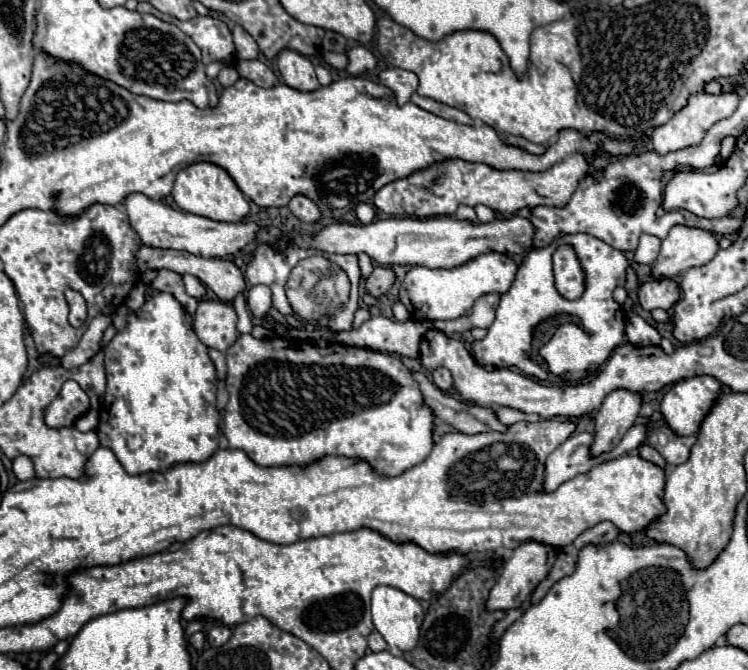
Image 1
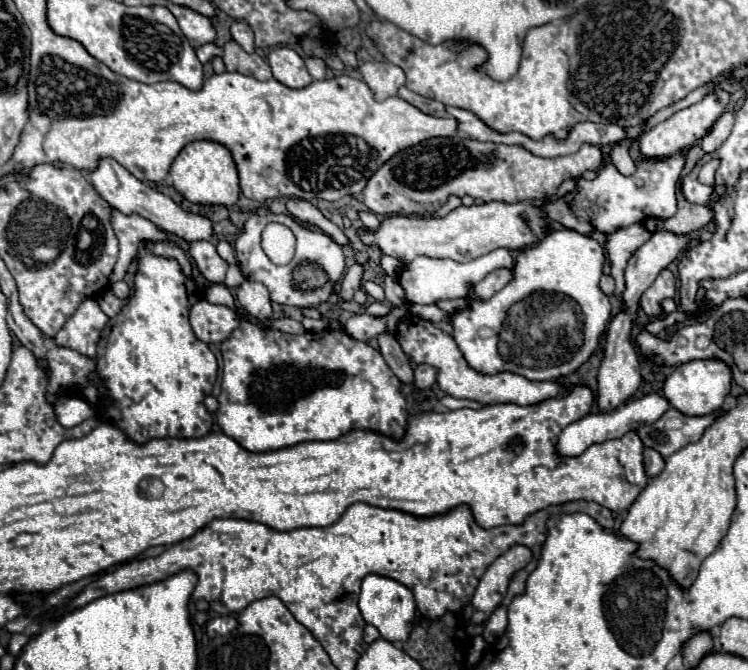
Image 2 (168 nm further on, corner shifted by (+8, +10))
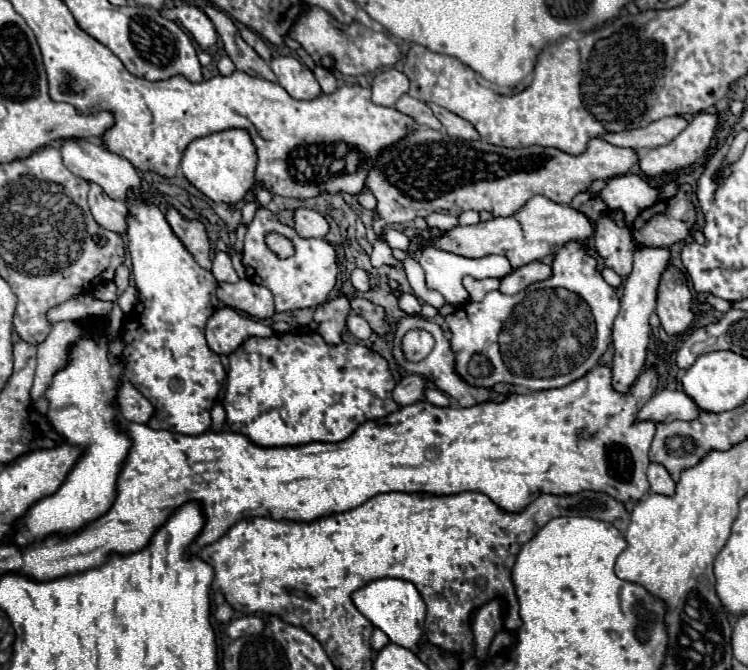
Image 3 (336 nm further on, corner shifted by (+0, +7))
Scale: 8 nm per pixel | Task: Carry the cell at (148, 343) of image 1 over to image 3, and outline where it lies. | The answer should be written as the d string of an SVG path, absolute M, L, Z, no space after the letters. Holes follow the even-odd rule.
M130 192L128 198L130 216L128 216L128 252L132 258L132 274L140 294L136 310L124 322L126 332L126 348L122 352L124 360L124 378L134 384L146 396L146 400L154 406L154 414L148 420L148 426L154 430L170 430L170 432L186 432L188 436L200 436L208 432L212 426L210 410L214 400L224 384L226 372L220 362L220 356L212 352L204 338L204 326L210 316L218 308L218 302L212 296L212 288L218 286L210 270L204 270L196 264L196 260L186 252L182 242L170 232L164 214L158 206L142 202Z

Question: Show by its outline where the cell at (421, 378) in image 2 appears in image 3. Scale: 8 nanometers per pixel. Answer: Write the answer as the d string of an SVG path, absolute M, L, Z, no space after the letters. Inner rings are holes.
M410 374L410 376L404 376L396 388L394 388L394 400L400 404L400 406L408 406L408 404L416 404L416 402L422 402L426 396L426 380L420 378L418 374Z

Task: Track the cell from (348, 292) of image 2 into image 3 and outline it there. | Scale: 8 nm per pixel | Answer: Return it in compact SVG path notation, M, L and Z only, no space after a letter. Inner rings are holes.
M346 294L318 306L314 312L314 320L320 324L320 330L318 330L320 336L328 344L340 344L342 340L340 336L342 336L342 330L346 328L346 320L350 314L352 314L352 306Z

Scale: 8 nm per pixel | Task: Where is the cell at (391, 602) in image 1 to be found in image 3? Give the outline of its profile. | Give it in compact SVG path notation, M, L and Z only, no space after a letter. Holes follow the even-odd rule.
M380 578L374 580L370 584L366 584L364 588L360 588L354 596L352 596L356 608L376 626L380 628L390 642L404 646L404 648L414 648L420 638L422 638L422 630L424 630L424 616L426 616L426 606L422 596L418 594L418 590L414 588L412 582L406 580L398 580L398 578Z

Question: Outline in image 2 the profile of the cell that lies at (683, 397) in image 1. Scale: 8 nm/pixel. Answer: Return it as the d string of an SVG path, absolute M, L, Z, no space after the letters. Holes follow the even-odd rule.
M702 359L702 361L688 361L678 365L674 373L664 383L664 397L670 401L672 407L682 411L684 415L708 415L722 407L726 395L732 387L732 371L720 359Z

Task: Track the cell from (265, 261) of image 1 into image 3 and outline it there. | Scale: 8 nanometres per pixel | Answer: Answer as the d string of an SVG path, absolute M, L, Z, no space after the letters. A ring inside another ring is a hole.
M258 208L254 220L248 226L246 238L244 238L244 250L242 250L242 264L246 266L246 276L248 280L266 286L274 294L276 310L298 310L298 308L314 308L326 302L330 290L336 284L338 276L338 260L336 260L336 250L332 244L328 244L322 238L302 238L292 226L282 224L276 214L272 214L266 208ZM276 230L284 232L296 246L296 254L288 260L276 258L274 252L264 242L264 234Z

